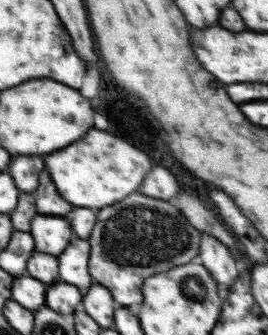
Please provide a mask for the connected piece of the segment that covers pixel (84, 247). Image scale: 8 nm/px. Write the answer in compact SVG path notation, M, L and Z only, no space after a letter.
M76 234L70 247L60 255L61 281L77 285L84 295L88 295L88 291L96 283L90 271L92 251L90 241L84 241Z

